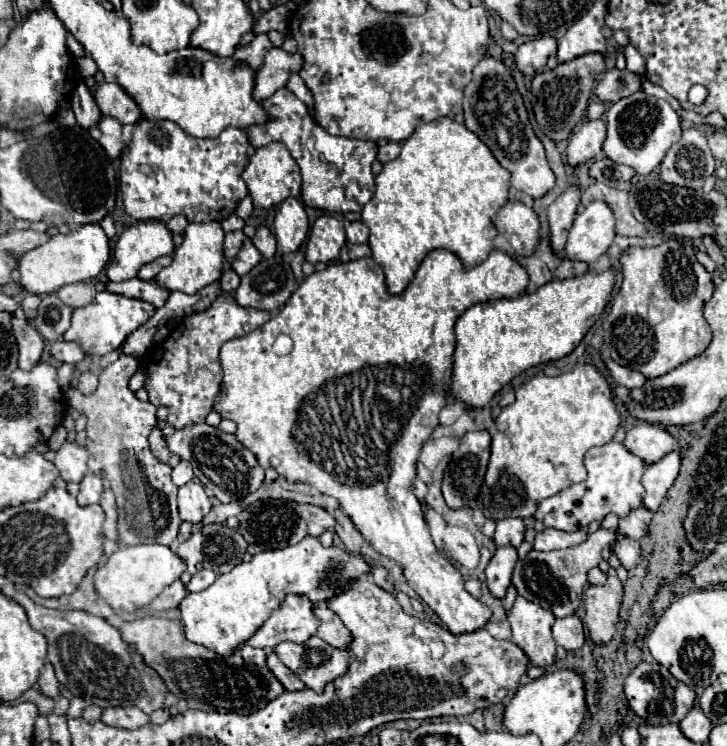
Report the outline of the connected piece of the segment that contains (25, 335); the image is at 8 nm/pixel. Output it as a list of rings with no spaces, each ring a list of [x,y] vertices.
[[[22,311],[12,315],[12,331],[20,349],[20,359],[18,359],[18,367],[24,371],[30,371],[42,355],[44,349],[44,339],[42,335],[32,327],[32,323],[24,317]]]

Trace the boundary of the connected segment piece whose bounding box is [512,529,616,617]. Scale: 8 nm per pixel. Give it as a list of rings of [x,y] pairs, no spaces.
[[[598,529],[598,531],[590,533],[588,539],[576,547],[548,551],[548,553],[536,553],[532,549],[524,561],[516,563],[512,585],[516,587],[518,595],[540,605],[542,609],[550,609],[554,613],[554,617],[568,617],[582,603],[582,591],[586,587],[586,575],[592,567],[596,567],[602,561],[600,551],[604,547],[612,547],[614,541],[616,541],[614,531]]]

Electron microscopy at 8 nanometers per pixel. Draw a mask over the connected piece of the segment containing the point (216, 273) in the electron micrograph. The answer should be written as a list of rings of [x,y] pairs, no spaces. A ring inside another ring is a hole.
[[[218,221],[208,223],[190,223],[184,233],[184,243],[174,251],[174,261],[170,267],[162,269],[156,275],[156,285],[168,289],[168,291],[182,291],[188,295],[194,295],[202,287],[214,283],[222,275],[222,245],[224,245],[224,231]]]

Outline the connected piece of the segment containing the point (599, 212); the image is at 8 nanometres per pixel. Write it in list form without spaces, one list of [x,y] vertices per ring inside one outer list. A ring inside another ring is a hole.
[[[592,201],[576,215],[566,241],[566,257],[572,261],[594,263],[614,241],[614,215],[604,201]]]

